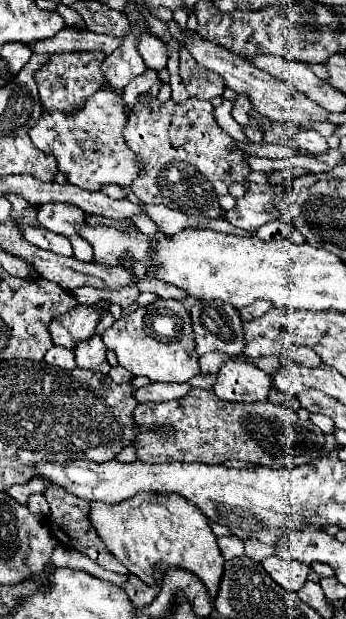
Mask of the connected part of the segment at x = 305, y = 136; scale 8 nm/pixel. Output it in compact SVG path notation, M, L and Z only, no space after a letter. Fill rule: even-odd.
M301 131L297 135L297 143L301 149L309 151L311 155L325 155L329 151L327 139L321 137L317 131Z

